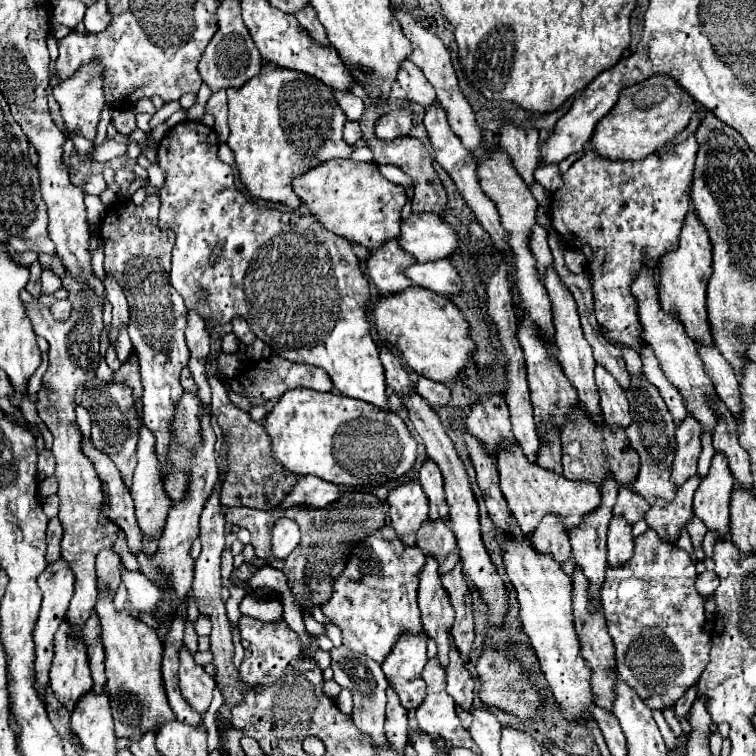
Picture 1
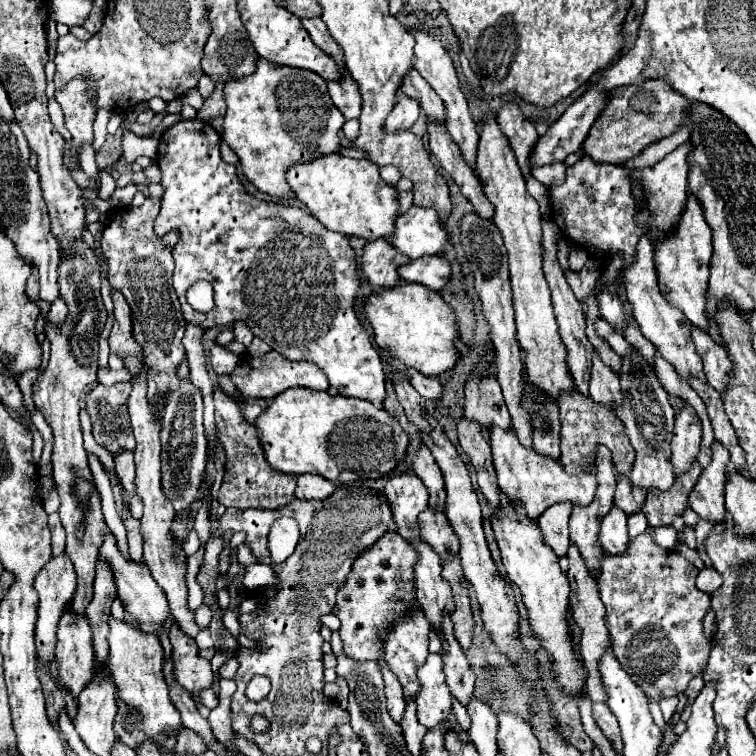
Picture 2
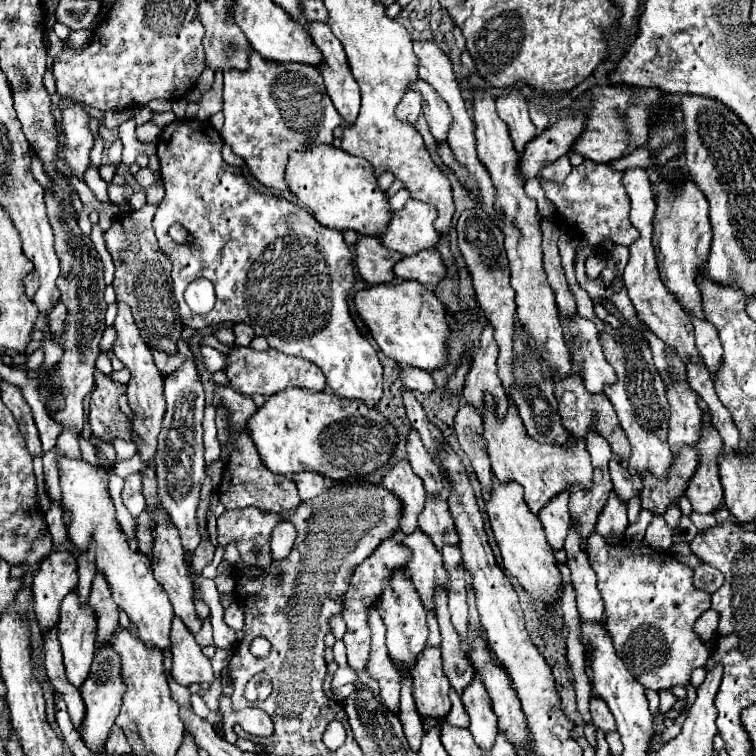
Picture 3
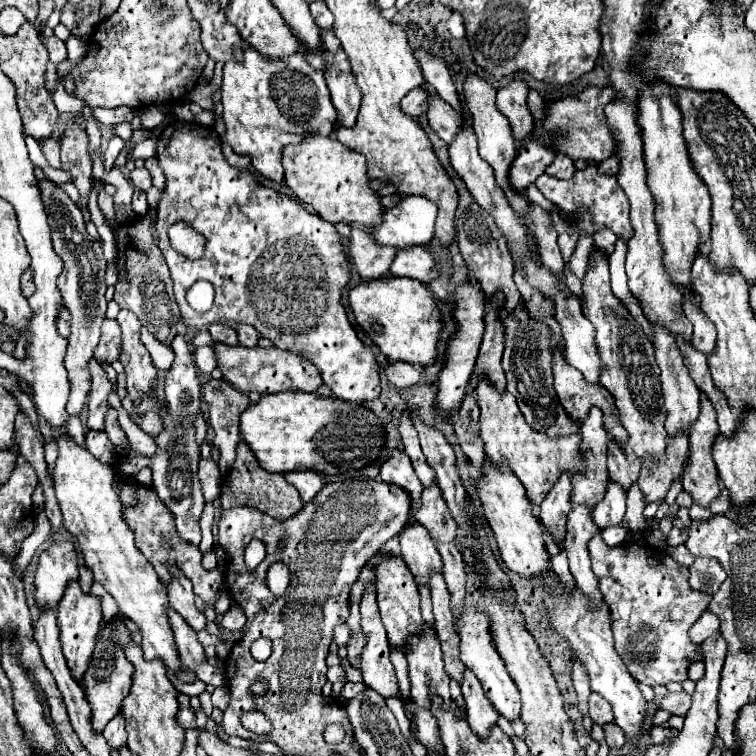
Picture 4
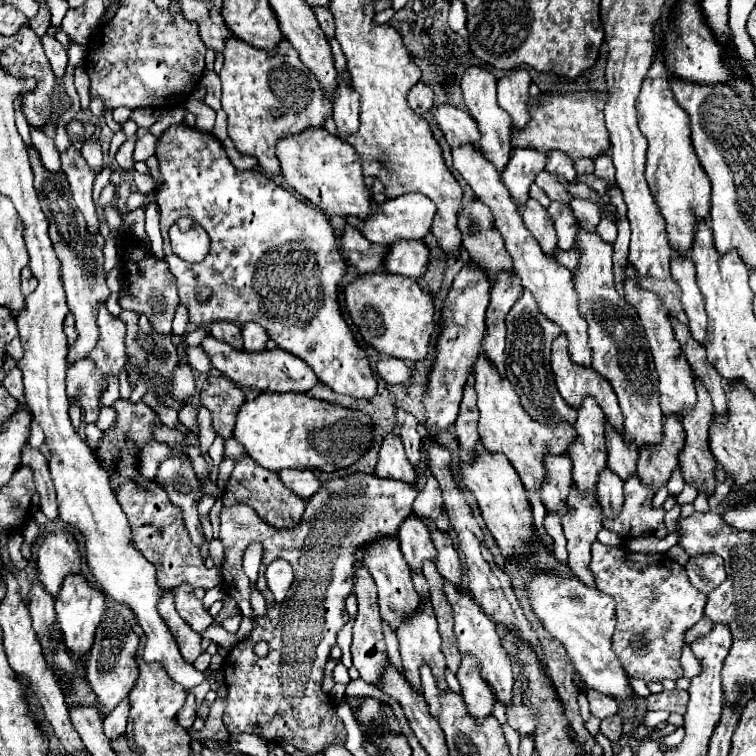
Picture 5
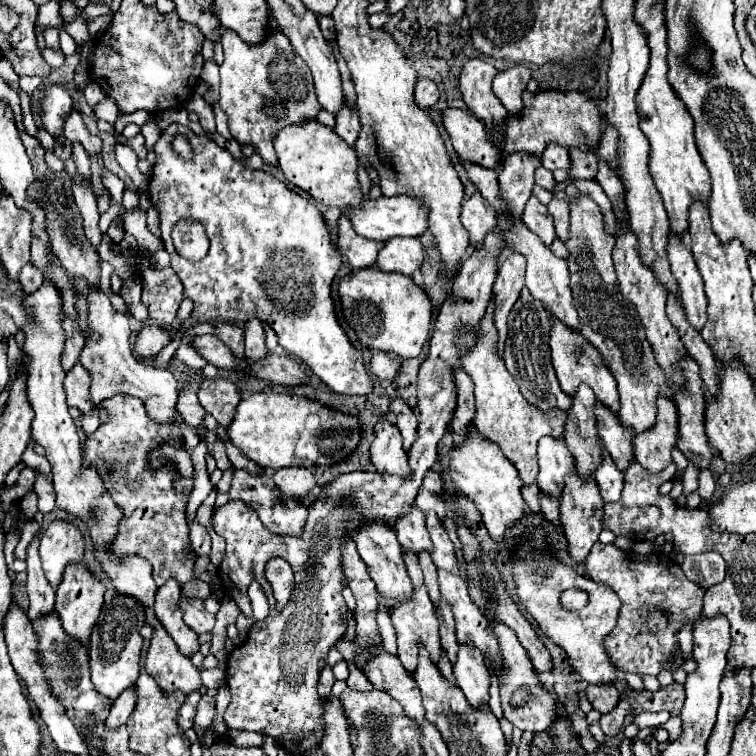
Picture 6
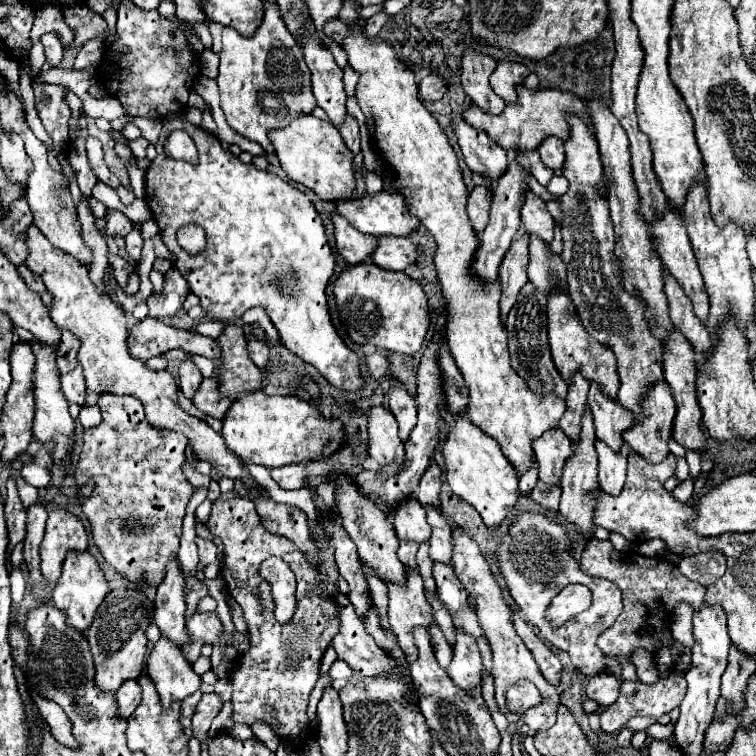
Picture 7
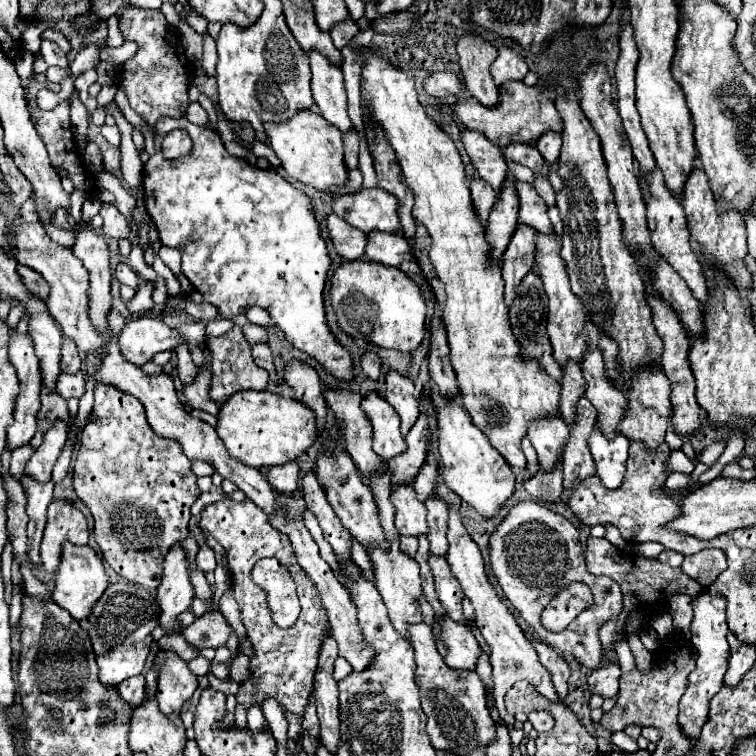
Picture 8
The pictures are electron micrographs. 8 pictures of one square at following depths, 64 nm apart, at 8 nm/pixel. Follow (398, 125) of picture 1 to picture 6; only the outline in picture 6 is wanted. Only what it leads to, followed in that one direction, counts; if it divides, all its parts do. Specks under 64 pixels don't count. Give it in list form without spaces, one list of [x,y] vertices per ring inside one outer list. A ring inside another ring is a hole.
[[[420,78],[418,84],[416,84],[414,98],[416,98],[416,104],[420,104],[420,108],[430,108],[440,98],[440,90],[438,90],[438,86],[436,86],[434,80]]]

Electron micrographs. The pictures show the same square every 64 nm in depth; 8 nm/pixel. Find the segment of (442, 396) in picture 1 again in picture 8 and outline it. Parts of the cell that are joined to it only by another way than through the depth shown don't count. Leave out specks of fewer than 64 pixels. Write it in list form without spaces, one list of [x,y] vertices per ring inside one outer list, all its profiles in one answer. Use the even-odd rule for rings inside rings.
[[[374,350],[362,354],[362,372],[372,380],[380,376],[380,356]]]

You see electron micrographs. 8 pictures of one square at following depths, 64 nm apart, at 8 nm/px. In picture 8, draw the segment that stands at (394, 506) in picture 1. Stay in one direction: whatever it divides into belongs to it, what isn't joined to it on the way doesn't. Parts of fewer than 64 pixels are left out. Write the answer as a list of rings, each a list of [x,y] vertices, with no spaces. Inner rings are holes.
[[[368,392],[362,398],[362,410],[374,428],[374,452],[386,460],[402,454],[406,450],[406,440],[400,434],[400,416],[386,398],[378,392]]]

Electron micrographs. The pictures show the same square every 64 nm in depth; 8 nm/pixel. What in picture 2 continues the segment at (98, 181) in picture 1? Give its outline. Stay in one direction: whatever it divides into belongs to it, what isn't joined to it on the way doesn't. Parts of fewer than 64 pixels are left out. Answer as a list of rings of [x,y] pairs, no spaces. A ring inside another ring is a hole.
[[[69,170],[69,172],[80,188],[96,190],[96,182],[92,182],[92,180],[87,178],[83,170]]]

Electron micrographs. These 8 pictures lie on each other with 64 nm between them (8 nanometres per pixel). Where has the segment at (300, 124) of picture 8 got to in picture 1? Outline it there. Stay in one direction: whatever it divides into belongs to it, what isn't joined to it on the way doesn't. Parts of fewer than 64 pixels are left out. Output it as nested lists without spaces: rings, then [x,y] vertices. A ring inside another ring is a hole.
[[[332,158],[292,182],[298,198],[308,206],[316,220],[330,232],[364,244],[368,250],[400,236],[400,210],[406,202],[402,186],[388,182],[374,162],[354,162]]]

